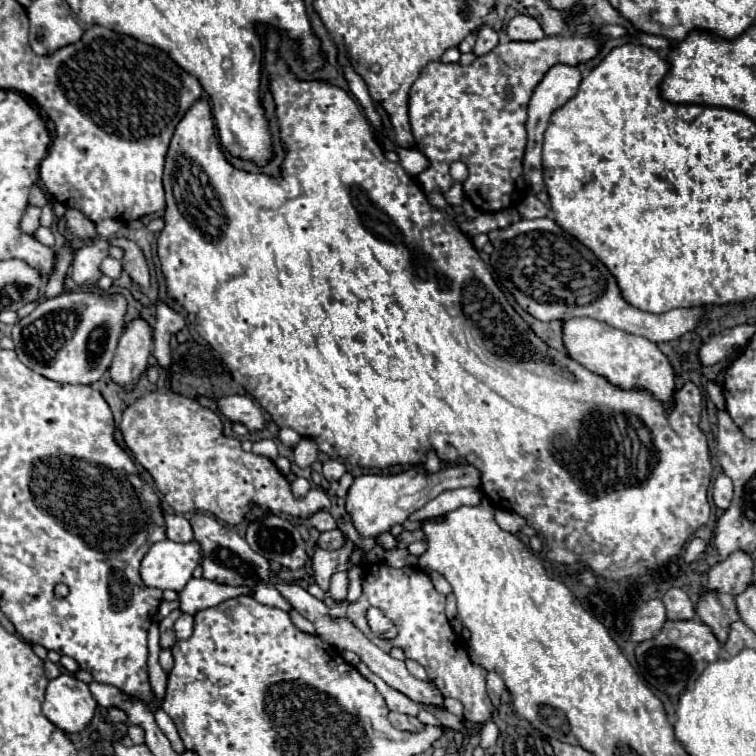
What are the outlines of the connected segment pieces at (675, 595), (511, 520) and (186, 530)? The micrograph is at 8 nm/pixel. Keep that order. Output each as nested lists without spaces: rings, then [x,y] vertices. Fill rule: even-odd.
[[[670,588],[664,594],[662,602],[666,606],[668,620],[692,620],[694,618],[694,606],[682,588]]]
[[[501,508],[496,509],[495,520],[502,530],[512,532],[512,534],[516,534],[516,532],[526,524],[526,520],[522,520],[522,516],[518,516],[518,514],[514,512],[512,513],[509,510]]]
[[[166,514],[166,526],[168,526],[168,538],[174,542],[192,542],[194,540],[194,532],[190,522],[184,516],[176,516],[176,514]]]

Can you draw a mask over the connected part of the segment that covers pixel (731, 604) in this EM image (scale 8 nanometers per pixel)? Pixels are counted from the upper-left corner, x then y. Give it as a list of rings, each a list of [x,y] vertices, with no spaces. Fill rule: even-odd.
[[[702,590],[696,614],[702,620],[702,624],[706,624],[714,632],[714,636],[718,638],[720,644],[724,644],[728,640],[730,624],[740,620],[740,616],[736,612],[736,600],[732,596],[706,594],[706,590]]]

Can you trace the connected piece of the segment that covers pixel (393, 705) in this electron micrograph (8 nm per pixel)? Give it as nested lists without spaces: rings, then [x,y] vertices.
[[[358,664],[356,668],[358,668],[358,672],[360,672],[364,678],[368,678],[368,680],[378,688],[378,692],[380,692],[380,694],[384,696],[384,700],[386,700],[388,710],[402,712],[402,714],[408,714],[408,716],[416,716],[416,714],[420,712],[420,706],[418,706],[418,704],[414,704],[408,696],[404,696],[402,692],[394,690],[392,686],[388,686],[380,676],[374,676],[364,664]]]

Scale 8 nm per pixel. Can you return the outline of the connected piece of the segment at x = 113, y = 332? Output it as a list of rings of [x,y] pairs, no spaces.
[[[60,294],[44,300],[32,314],[14,324],[14,350],[22,364],[48,380],[62,384],[94,384],[110,368],[116,344],[122,336],[124,312],[126,300],[120,294]]]

